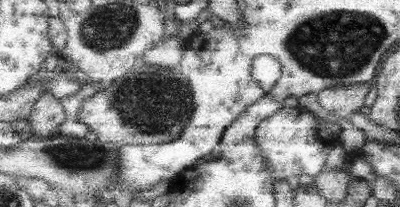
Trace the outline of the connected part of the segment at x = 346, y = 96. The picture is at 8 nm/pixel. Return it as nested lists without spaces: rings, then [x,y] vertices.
[[[370,83],[353,84],[342,88],[330,88],[319,94],[319,102],[337,121],[349,120],[352,112],[364,111],[364,98],[370,92]]]

